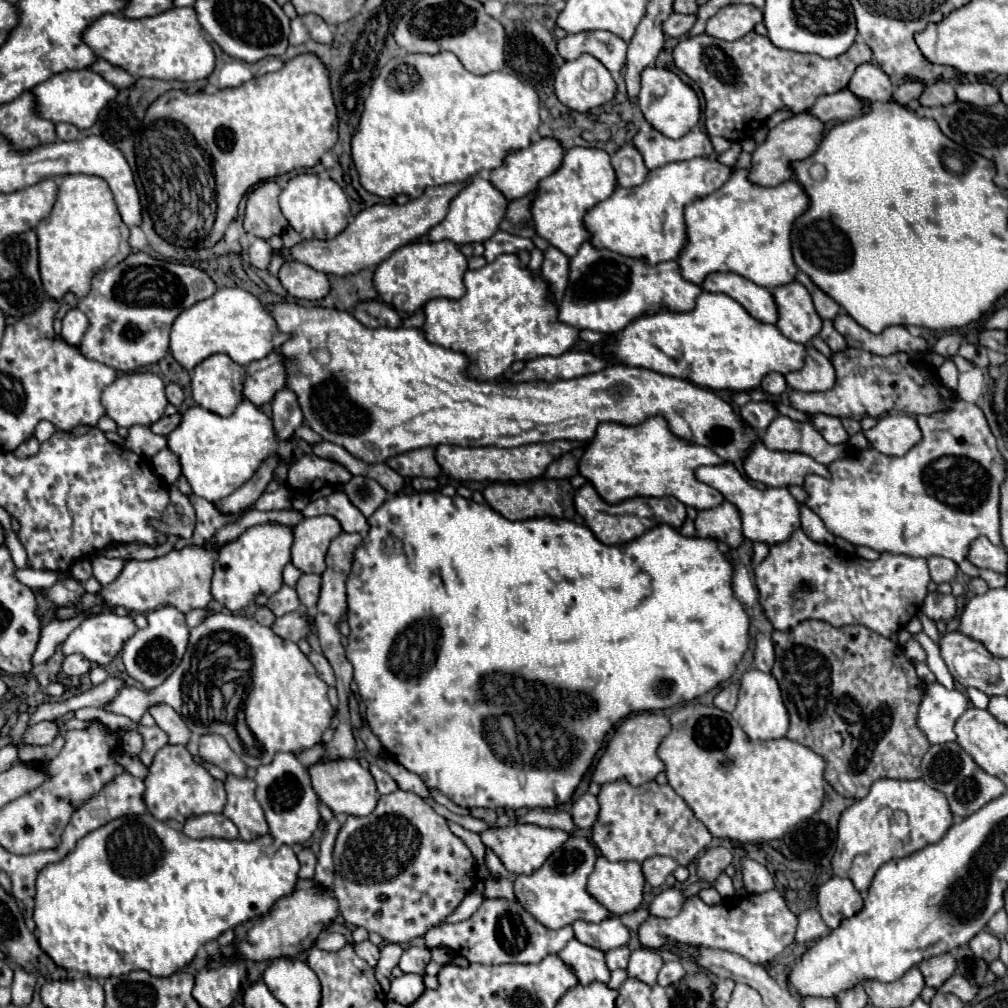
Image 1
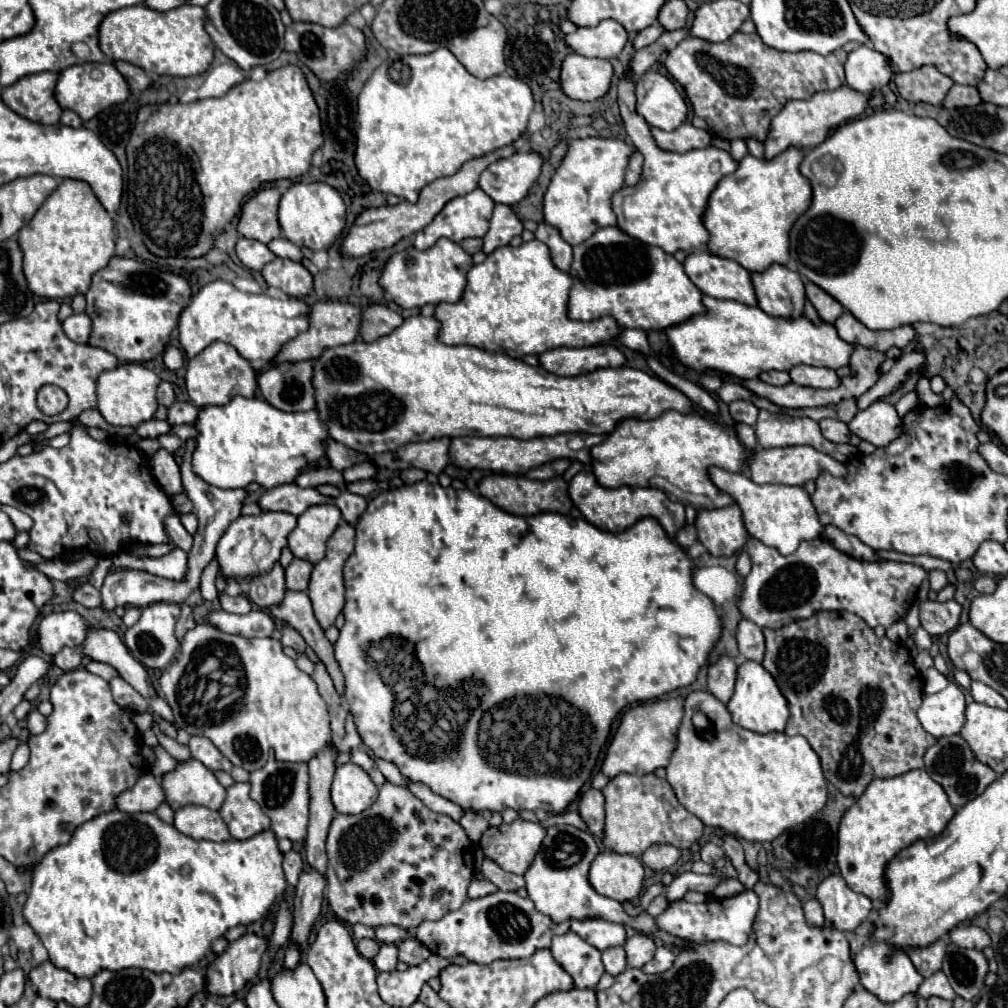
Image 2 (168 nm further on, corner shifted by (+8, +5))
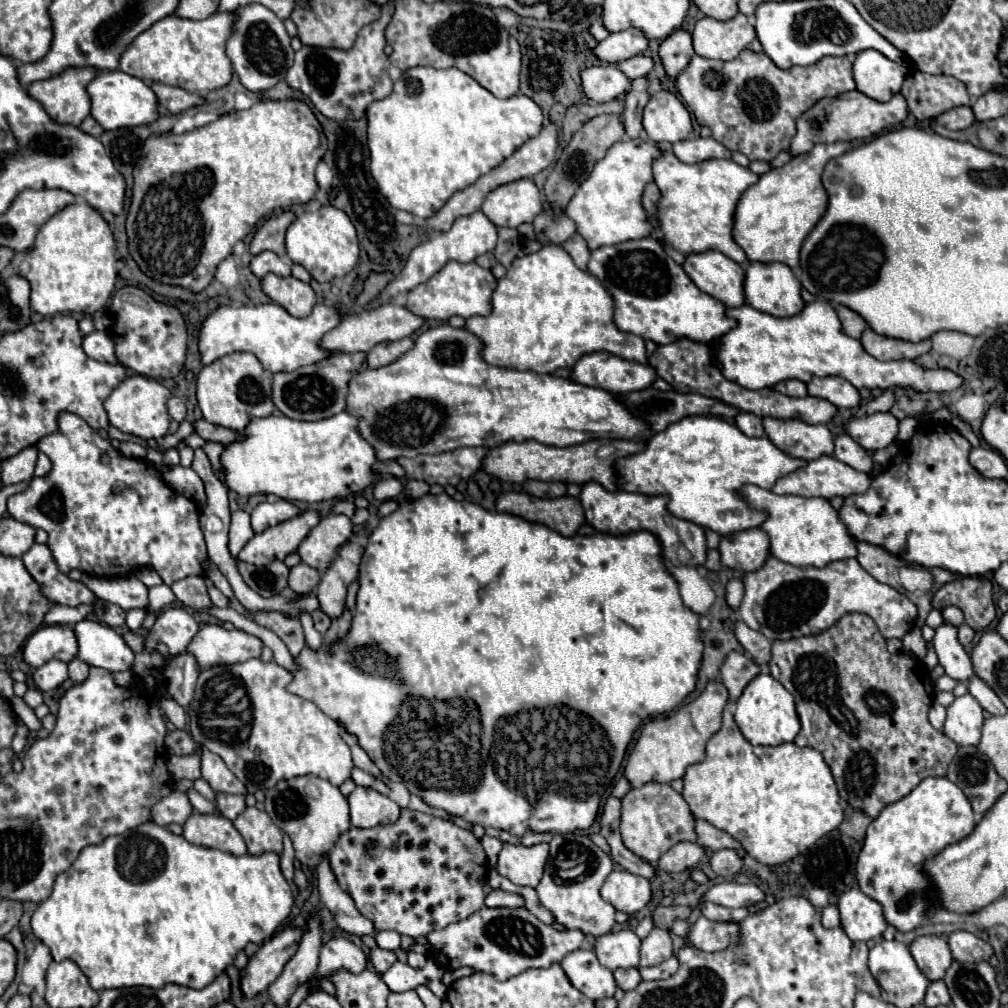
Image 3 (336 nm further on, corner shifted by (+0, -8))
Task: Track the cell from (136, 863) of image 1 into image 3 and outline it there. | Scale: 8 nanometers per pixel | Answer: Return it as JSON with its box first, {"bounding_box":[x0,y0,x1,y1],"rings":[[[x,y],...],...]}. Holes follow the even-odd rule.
{"bounding_box":[32,822,294,992],"rings":[[[146,822],[146,824],[140,824],[140,826],[136,826],[136,828],[132,828],[124,834],[108,836],[100,844],[86,846],[80,852],[80,856],[76,858],[76,862],[66,872],[58,874],[50,898],[46,898],[44,902],[38,904],[36,912],[32,914],[32,933],[50,948],[52,958],[56,962],[60,962],[60,960],[76,962],[80,966],[80,970],[84,972],[84,976],[88,976],[90,986],[96,992],[108,990],[108,988],[128,988],[128,986],[162,988],[170,982],[180,984],[180,986],[188,986],[188,988],[204,988],[216,976],[220,976],[228,964],[232,964],[234,956],[240,950],[244,950],[244,946],[248,942],[262,944],[288,918],[288,914],[292,910],[292,904],[294,904],[294,898],[292,898],[288,882],[284,880],[284,876],[280,872],[278,862],[280,862],[280,858],[278,858],[276,852],[266,852],[266,854],[258,854],[258,856],[250,856],[250,854],[234,856],[230,852],[222,852],[222,850],[216,850],[216,848],[194,846],[188,840],[184,840],[184,836],[176,836],[170,830],[166,830],[166,828],[162,828],[154,822]]]}

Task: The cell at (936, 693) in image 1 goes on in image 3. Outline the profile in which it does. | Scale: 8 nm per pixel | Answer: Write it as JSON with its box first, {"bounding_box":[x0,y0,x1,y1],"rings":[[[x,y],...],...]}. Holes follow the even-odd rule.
{"bounding_box":[942,692,984,746],"rings":[[[966,692],[946,708],[946,720],[942,732],[958,746],[972,746],[980,742],[982,722],[984,722],[982,706],[974,700],[972,694]]]}

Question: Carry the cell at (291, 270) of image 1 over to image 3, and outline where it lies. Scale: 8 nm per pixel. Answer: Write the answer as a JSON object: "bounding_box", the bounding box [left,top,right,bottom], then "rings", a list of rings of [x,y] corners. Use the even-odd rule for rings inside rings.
{"bounding_box":[262,274,318,316],"rings":[[[268,274],[262,278],[262,290],[268,294],[276,304],[280,304],[284,310],[288,310],[292,316],[308,316],[318,302],[316,292],[310,284],[294,278],[294,276],[276,276]]]}

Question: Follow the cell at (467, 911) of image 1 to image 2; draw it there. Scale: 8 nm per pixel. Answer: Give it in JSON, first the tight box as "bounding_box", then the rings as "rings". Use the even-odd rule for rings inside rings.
{"bounding_box":[468,879,498,899],"rings":[[[472,879],[470,889],[468,889],[468,895],[470,895],[472,899],[476,899],[476,897],[484,897],[484,895],[494,893],[494,891],[498,891],[498,887],[496,887],[494,883],[490,883],[490,881],[486,881],[486,879]]]}

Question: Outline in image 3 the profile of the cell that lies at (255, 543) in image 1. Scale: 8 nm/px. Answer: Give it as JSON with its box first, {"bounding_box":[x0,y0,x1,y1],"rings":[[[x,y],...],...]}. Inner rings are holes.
{"bounding_box":[238,510,320,566],"rings":[[[306,510],[292,520],[280,522],[278,526],[272,526],[262,534],[254,536],[250,542],[246,542],[246,546],[238,554],[238,560],[256,566],[270,564],[272,560],[282,562],[288,554],[298,550],[302,540],[318,522],[320,522],[320,514],[314,510]]]}

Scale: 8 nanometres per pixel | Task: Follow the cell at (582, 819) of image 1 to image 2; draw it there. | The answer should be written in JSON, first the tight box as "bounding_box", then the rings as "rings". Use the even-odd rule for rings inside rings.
{"bounding_box":[580,787,604,841],"rings":[[[590,787],[580,797],[580,815],[586,821],[590,833],[602,841],[604,839],[604,795],[602,791]]]}

